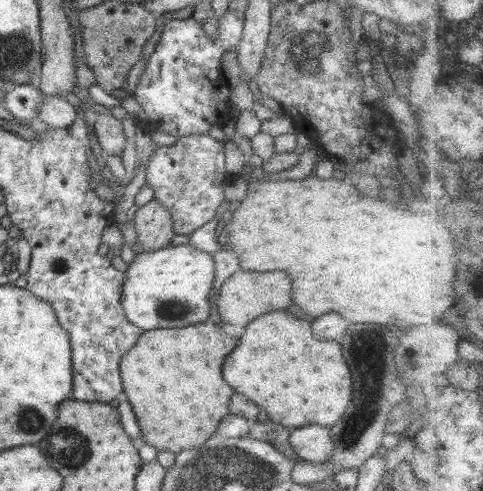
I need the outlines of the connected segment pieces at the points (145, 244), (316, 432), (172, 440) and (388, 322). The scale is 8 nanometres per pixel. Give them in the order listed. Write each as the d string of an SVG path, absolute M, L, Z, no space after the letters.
M155 199L138 207L133 224L136 242L141 244L143 251L154 251L167 246L174 235L170 212Z
M311 424L288 429L290 431L288 443L293 454L313 464L323 463L330 457L329 453L332 448L329 428Z
M190 324L185 328L159 328L143 331L133 346L121 355L118 371L122 391L127 394L131 409L143 432L143 442L156 450L172 452L176 455L181 449L197 448L209 437L216 434L220 421L228 414L231 388L221 378L221 364L227 352L237 344L225 330L215 324Z
M309 175L309 176L308 176L308 177L306 177L306 178L304 178L304 179L295 179L295 180L293 180L293 179L289 179L289 178L288 178L288 179L285 179L285 180L278 180L278 179L276 179L276 178L275 178L275 179L271 179L271 180L269 180L269 181L264 181L264 180L259 180L259 181L257 181L257 184L255 184L255 186L253 186L253 184L249 184L249 192L247 192L247 194L245 194L245 198L243 198L243 200L241 200L241 201L240 201L240 205L239 205L239 206L238 206L238 207L237 207L237 209L236 209L236 210L234 210L234 211L233 211L233 212L232 212L232 213L231 213L231 214L227 214L227 215L226 215L226 216L225 216L225 226L224 226L224 228L223 228L223 230L222 230L222 240L221 240L221 242L222 242L222 246L223 246L223 248L225 248L225 249L228 249L228 250L231 250L231 251L233 251L233 252L234 252L234 253L235 253L235 254L236 254L236 256L237 256L237 260L238 260L238 261L239 261L239 267L240 267L240 269L241 269L241 270L247 270L247 271L253 271L253 272L259 272L259 273L263 273L263 272L269 272L269 270L283 270L283 272L287 272L287 274L289 274L289 278L291 278L291 280L293 280L293 294L291 294L291 301L292 301L292 302L293 302L293 304L295 304L295 306L299 306L299 308L301 308L301 310L303 310L303 312L305 312L305 313L306 313L306 314L311 314L311 316L321 316L321 314L325 314L325 312L337 312L337 314L339 314L339 316L343 316L343 318L349 318L349 322L373 322L373 324L385 324L385 326L401 326L401 324L403 324L403 326L405 326L405 324L413 324L413 327L414 327L414 326L417 326L417 324L419 324L419 325L421 325L421 324L423 324L423 325L424 325L424 324L439 324L439 323L440 323L440 322L442 322L442 321L445 321L445 320L439 320L439 318L441 318L441 316L453 316L453 314L451 314L451 306L453 306L453 300L455 300L455 298L457 298L457 292L455 292L455 284L453 284L453 286L451 286L451 282L455 282L455 260L456 260L456 252L457 252L457 249L458 249L458 248L459 248L459 246L456 246L456 244L457 244L457 242L455 242L455 240L453 240L453 236L451 236L451 232L449 232L449 228L447 228L447 226L445 226L445 223L444 223L444 220L441 220L441 216L439 216L439 214L411 214L411 212L407 212L407 210L397 210L397 208L393 208L393 206L389 206L389 204L383 204L383 202L375 202L375 200L379 200L379 199L375 199L375 198L373 198L373 196L366 196L366 195L362 195L362 194L359 194L359 196L357 196L357 194L359 194L359 193L358 193L358 192L357 192L357 191L356 191L356 189L355 189L355 187L353 187L353 185L347 185L347 184L345 184L345 183L343 183L343 182L342 182L342 181L341 181L341 180L337 180L337 178L335 178L335 177L333 177L333 178L329 178L329 179L318 179L318 178L317 178L317 177L316 177L316 176L313 176L313 175Z

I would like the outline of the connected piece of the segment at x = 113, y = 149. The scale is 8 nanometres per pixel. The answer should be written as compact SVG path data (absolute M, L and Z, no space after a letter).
M96 112L91 114L91 121L95 138L97 138L103 154L120 156L123 146L125 146L121 121L115 119L110 113L99 114Z

